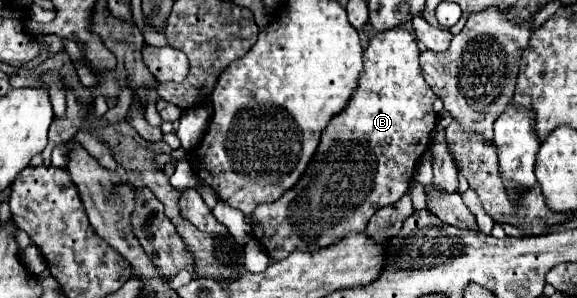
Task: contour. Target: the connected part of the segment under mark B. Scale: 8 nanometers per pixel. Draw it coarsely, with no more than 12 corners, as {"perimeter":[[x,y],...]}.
{"perimeter":[[370,39],[360,85],[290,193],[254,213],[272,261],[364,231],[438,119],[416,39]]}

